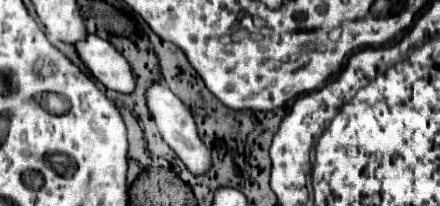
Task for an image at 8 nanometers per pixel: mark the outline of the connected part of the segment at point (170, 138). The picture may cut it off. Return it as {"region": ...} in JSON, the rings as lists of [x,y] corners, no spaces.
{"region":[[[154,79],[148,89],[146,89],[146,105],[148,105],[148,111],[152,115],[152,119],[156,121],[158,125],[158,131],[162,135],[162,139],[176,151],[176,155],[186,163],[186,167],[194,173],[194,175],[200,175],[200,173],[206,173],[210,167],[212,167],[212,157],[210,157],[210,149],[200,141],[198,137],[198,131],[196,131],[196,125],[194,125],[194,119],[192,119],[192,113],[190,109],[168,89],[166,81],[164,79]]]}

